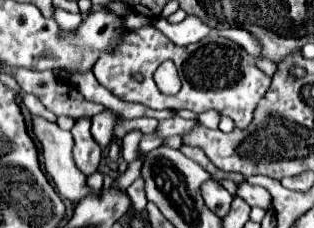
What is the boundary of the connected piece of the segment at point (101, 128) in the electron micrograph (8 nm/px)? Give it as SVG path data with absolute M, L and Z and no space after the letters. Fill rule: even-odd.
M105 109L101 113L97 113L93 117L93 125L91 125L91 133L95 137L95 141L101 147L107 147L113 141L113 127L115 127L115 117L117 113L113 109Z

